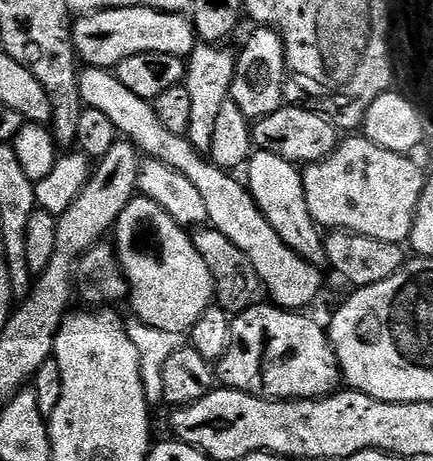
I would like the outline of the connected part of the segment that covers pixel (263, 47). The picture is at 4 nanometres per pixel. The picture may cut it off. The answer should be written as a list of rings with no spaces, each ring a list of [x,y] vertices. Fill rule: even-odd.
[[[260,25],[248,39],[244,48],[239,48],[234,69],[234,85],[230,101],[242,109],[249,121],[270,117],[279,107],[285,106],[284,82],[288,79],[284,38],[275,27]]]

